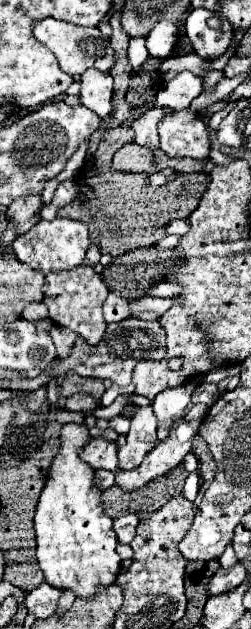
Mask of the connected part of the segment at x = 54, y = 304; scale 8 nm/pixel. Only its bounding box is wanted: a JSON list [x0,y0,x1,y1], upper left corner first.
[43,264,109,344]

